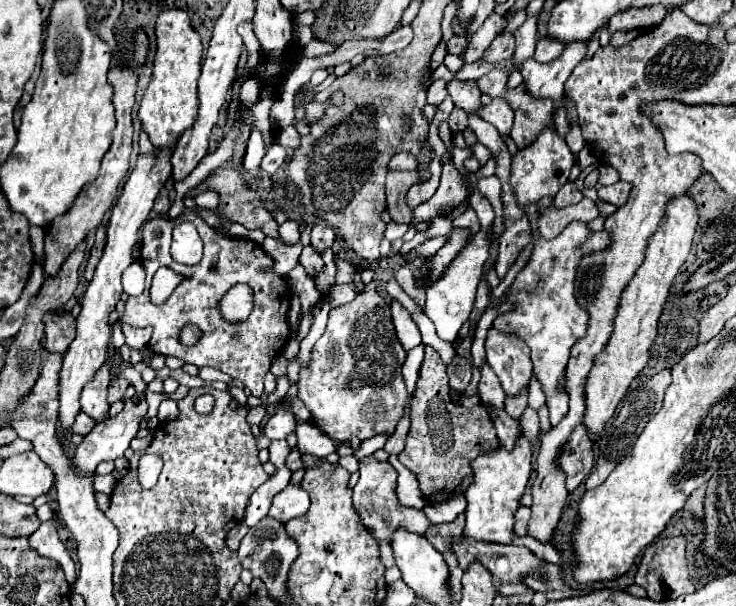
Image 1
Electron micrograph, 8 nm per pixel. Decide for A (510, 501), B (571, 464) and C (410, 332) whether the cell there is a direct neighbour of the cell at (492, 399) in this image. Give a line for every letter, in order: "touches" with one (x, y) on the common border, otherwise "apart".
A: apart
B: apart
C: apart

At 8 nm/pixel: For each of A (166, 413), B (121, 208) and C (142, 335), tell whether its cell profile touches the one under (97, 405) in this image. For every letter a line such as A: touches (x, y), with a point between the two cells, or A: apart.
A: apart
B: touches (87, 383)
C: apart

